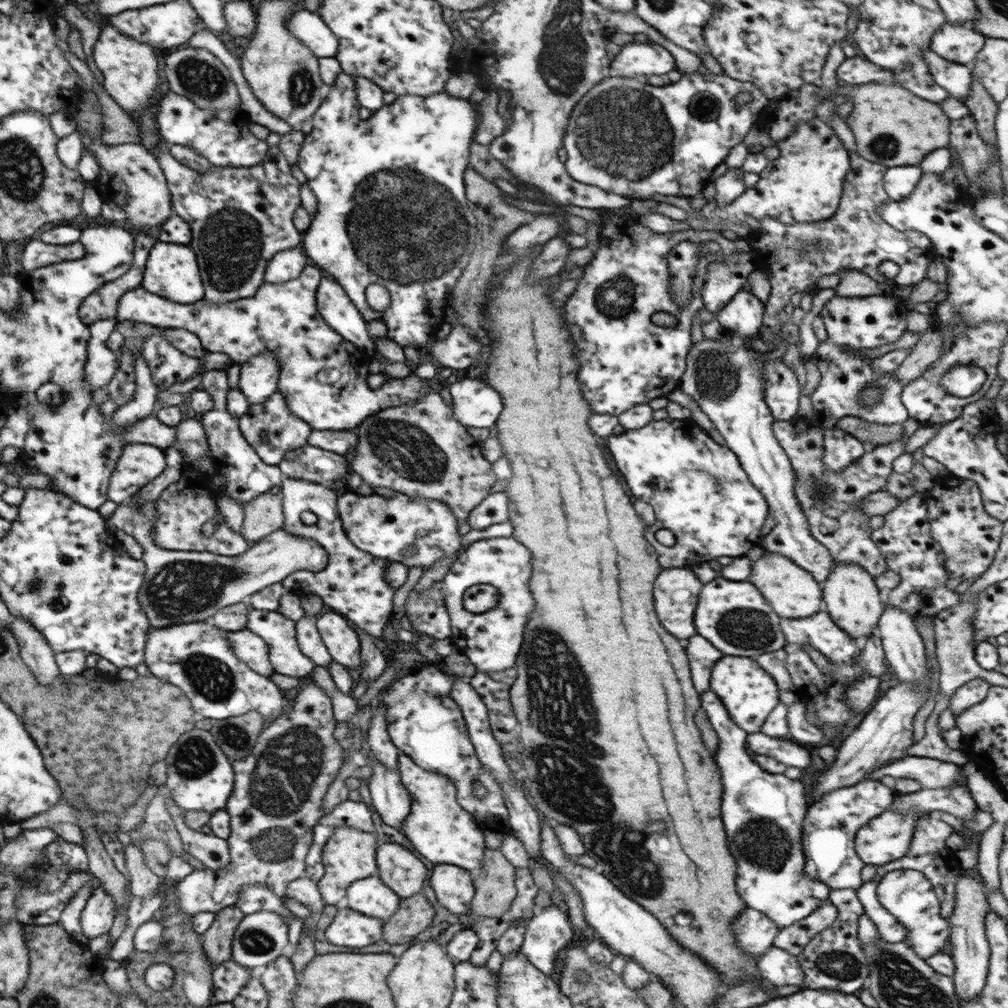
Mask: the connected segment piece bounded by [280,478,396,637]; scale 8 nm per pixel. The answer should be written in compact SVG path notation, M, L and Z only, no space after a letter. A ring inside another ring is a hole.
M284 478L281 483L282 492L280 494L283 499L283 514L284 524L283 530L296 536L303 536L303 538L309 538L309 540L315 540L317 544L324 548L327 553L327 565L319 571L309 570L296 570L289 574L281 582L286 592L291 591L299 595L304 595L311 592L317 594L322 598L323 604L330 606L336 613L344 615L352 625L361 628L366 634L375 637L381 637L382 632L388 622L393 618L392 615L392 597L396 589L390 587L384 577L384 568L388 563L392 563L390 560L382 560L381 558L373 557L371 554L356 548L350 542L347 534L344 532L343 522L338 516L337 510L337 493L333 487L326 486L325 484L318 484L314 482L308 482L304 480L296 480L295 478ZM304 511L309 511L316 515L317 523L308 525L305 524L301 519L300 515Z

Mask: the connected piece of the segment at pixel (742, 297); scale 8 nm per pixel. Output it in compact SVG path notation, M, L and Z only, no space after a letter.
M750 290L738 291L717 312L716 319L726 332L735 334L735 340L747 345L740 338L759 338L763 328L765 303Z

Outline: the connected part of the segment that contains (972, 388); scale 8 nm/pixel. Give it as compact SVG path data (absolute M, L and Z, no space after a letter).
M952 366L952 370L940 378L940 385L944 386L944 391L956 397L968 397L982 388L986 378L986 372L981 368Z

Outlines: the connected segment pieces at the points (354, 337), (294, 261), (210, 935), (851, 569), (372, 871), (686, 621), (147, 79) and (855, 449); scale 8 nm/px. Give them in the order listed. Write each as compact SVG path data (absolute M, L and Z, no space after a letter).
M323 277L317 288L316 300L317 309L326 324L369 357L375 342L368 334L368 322L364 320L338 281Z
M302 245L275 254L265 268L264 280L280 284L296 278L308 264L308 258Z
M236 905L228 906L215 913L214 923L202 935L205 953L214 967L230 961L235 930L244 916Z
M836 563L831 573L822 583L824 610L831 619L845 630L854 640L860 636L868 636L877 630L880 615L884 612L883 593L876 587L875 577L863 566L852 563Z
M336 827L334 832L324 846L322 863L326 872L317 886L325 905L341 906L344 903L346 890L352 882L362 880L362 878L370 878L370 876L379 876L378 864L376 863L378 846L376 845L376 834L358 830L356 827Z
M684 568L662 570L654 582L654 606L660 624L676 638L690 638L696 634L694 610L702 582L694 572Z
M107 25L92 50L92 58L100 74L104 76L105 91L128 112L138 112L156 102L160 94L162 80L158 76L158 58L154 54L154 47L148 43L141 43L132 37L124 36L118 28Z
M836 427L824 430L824 452L821 461L823 467L830 472L840 472L869 449L867 444Z

